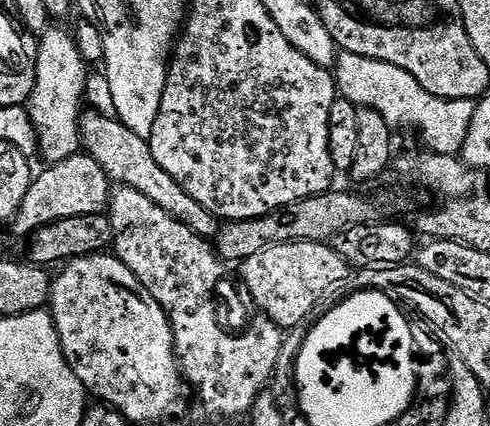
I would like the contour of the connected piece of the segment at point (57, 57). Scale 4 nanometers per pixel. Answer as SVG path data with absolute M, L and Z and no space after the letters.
M52 26L38 37L39 57L35 71L33 94L25 107L32 118L38 136L38 155L47 159L48 165L65 162L65 158L80 151L79 117L83 104L83 87L87 84L88 65L84 64L70 31L62 32Z

